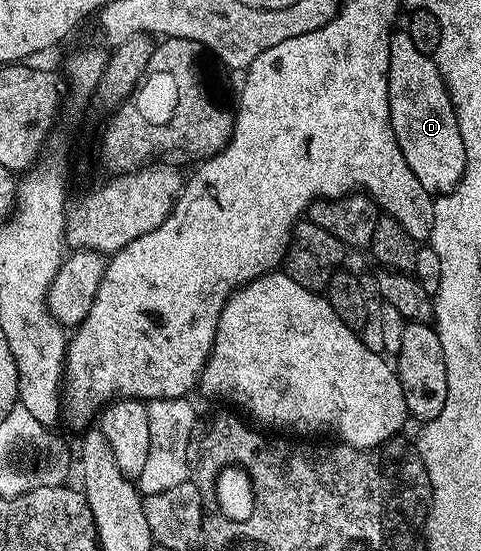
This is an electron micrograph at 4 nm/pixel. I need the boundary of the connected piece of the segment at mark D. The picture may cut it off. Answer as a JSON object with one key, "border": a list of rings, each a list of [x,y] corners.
{"border":[[[405,29],[394,30],[389,46],[389,112],[399,149],[403,149],[403,157],[411,165],[411,173],[419,177],[419,185],[434,197],[451,194],[465,172],[465,150],[457,113],[436,58],[415,49],[415,41],[411,41]]]}

